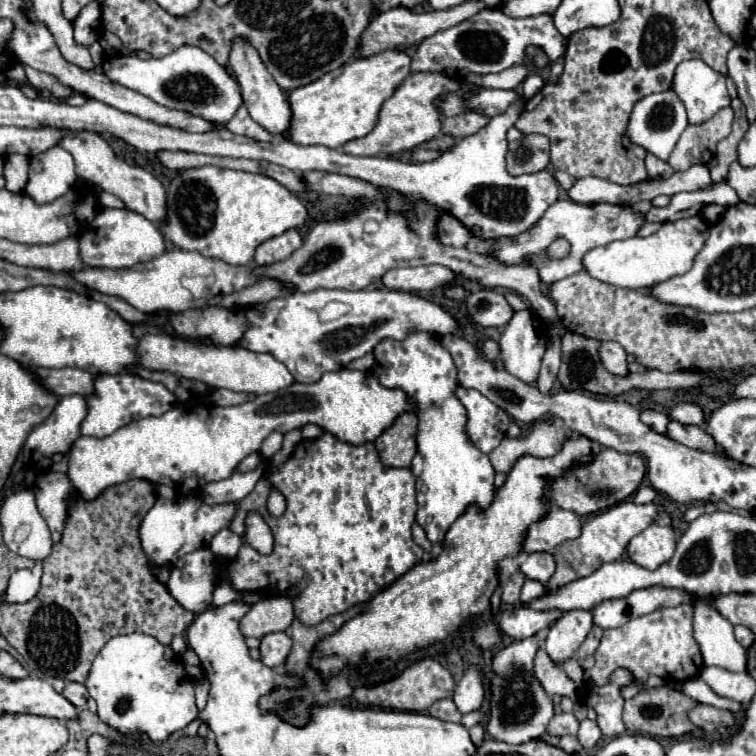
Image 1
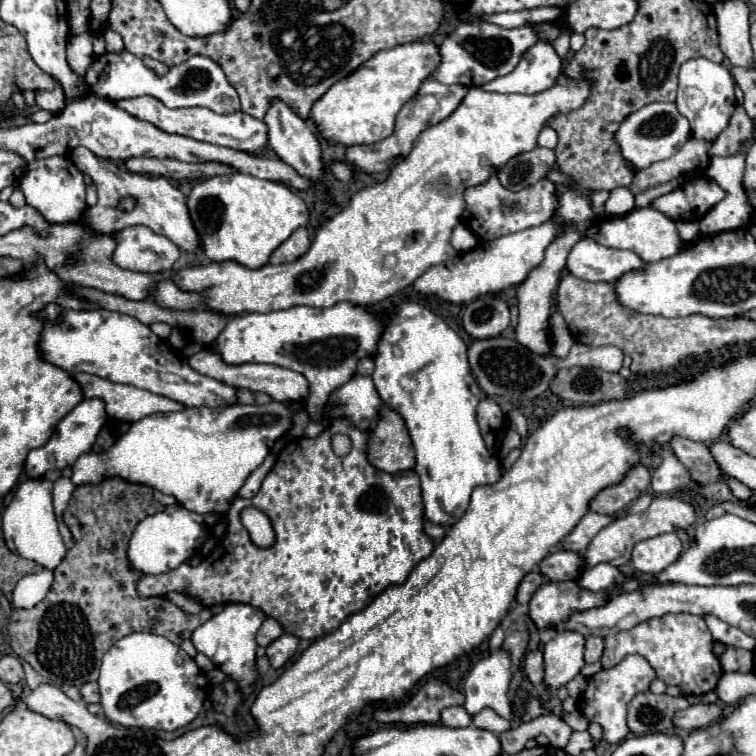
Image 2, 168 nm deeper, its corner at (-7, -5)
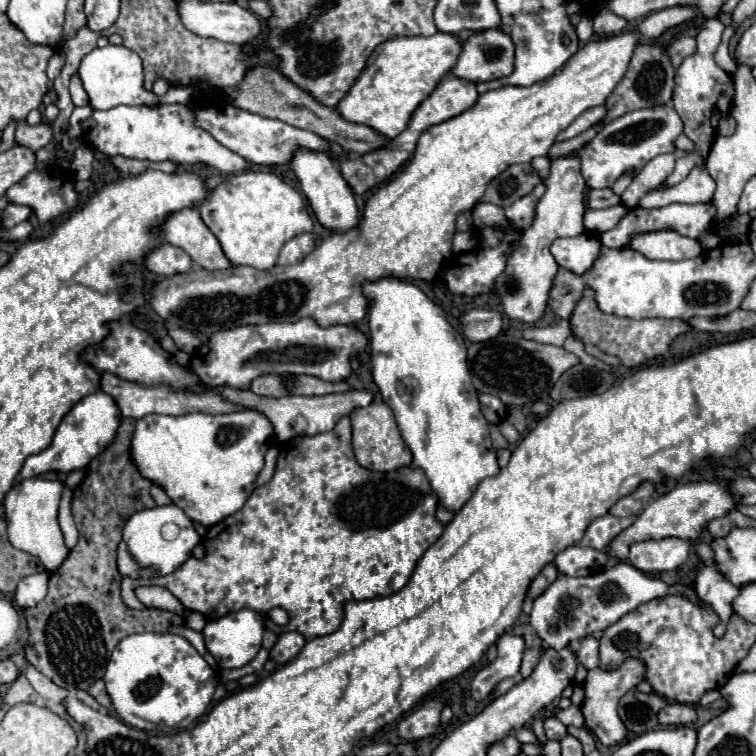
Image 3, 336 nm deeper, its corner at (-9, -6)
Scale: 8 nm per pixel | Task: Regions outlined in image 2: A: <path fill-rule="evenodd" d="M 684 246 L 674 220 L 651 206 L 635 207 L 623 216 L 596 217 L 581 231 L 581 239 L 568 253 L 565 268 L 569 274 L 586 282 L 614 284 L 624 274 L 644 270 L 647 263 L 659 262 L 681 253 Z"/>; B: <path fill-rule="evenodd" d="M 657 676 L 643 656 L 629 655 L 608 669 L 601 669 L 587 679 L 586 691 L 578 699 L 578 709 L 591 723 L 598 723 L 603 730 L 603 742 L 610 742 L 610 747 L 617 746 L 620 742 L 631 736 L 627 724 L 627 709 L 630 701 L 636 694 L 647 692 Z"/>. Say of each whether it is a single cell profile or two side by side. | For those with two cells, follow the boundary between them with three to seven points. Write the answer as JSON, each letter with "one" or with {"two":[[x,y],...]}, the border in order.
{"A":{"two":[[581,238],[589,237],[601,245],[609,247],[631,249],[647,262]]},"B":"one"}

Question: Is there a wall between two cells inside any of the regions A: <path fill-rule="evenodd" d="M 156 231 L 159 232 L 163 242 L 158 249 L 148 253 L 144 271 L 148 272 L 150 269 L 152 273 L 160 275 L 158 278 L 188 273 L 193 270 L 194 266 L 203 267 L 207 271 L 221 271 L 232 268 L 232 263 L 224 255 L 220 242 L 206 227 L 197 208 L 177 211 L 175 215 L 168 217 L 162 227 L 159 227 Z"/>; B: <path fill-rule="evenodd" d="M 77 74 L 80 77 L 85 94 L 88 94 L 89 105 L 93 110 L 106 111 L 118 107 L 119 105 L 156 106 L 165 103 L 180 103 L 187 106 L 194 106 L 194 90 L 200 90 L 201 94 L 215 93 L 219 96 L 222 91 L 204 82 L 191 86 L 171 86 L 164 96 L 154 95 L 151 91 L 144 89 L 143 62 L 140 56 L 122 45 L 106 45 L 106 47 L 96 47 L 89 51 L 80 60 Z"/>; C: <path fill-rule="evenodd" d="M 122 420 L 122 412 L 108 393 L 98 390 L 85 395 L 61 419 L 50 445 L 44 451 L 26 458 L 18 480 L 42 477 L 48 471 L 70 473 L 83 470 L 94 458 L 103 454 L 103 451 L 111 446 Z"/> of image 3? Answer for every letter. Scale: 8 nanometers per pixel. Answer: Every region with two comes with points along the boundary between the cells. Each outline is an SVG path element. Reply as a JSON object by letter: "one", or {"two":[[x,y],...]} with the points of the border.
{"A":{"two":[[163,242],[179,246],[190,257],[194,265]]},"B":"one","C":"one"}

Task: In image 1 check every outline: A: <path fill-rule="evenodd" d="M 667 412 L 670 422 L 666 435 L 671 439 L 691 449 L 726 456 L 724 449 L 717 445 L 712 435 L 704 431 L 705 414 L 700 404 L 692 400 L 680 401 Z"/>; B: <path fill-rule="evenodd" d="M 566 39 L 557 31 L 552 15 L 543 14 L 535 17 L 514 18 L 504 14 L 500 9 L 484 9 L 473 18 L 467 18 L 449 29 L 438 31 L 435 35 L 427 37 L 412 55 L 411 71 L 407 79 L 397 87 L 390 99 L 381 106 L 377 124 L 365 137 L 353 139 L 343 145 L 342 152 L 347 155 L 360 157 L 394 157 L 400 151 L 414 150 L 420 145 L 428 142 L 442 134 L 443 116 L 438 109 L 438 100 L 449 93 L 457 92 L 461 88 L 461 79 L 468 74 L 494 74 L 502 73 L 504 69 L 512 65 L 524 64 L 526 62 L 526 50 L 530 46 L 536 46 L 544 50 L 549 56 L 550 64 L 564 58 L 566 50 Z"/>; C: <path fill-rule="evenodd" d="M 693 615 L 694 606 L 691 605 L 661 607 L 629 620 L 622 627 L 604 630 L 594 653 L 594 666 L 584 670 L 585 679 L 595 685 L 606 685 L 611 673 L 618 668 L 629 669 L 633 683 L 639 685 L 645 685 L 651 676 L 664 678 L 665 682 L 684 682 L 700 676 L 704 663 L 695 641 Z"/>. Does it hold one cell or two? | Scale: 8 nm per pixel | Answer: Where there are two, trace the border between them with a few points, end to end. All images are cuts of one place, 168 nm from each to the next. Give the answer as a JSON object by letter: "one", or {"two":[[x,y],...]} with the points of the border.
{"A":{"two":[[670,421],[677,420],[682,424],[695,424],[702,427]]},"B":{"two":[[412,73],[420,71],[441,72],[452,78],[460,79]]},"C":"one"}

